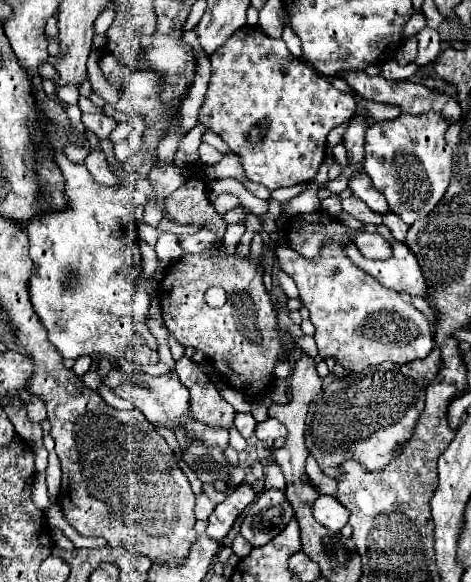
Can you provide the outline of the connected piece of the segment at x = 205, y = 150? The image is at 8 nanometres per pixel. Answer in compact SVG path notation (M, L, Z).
M202 143L202 145L200 145L200 161L202 161L202 163L214 165L214 163L218 163L220 159L222 159L222 153L218 153L212 145L208 145L208 143Z

